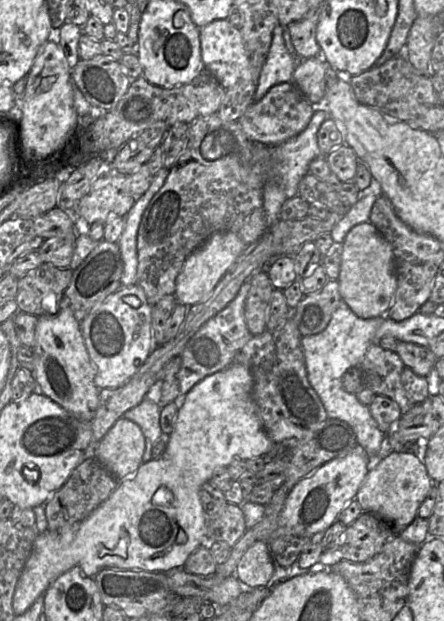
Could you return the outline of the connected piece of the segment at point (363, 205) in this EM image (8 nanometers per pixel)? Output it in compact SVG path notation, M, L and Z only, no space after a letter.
M370 188L363 191L359 200L346 210L342 218L330 231L334 243L343 243L347 233L354 226L369 221L371 209L377 198Z

